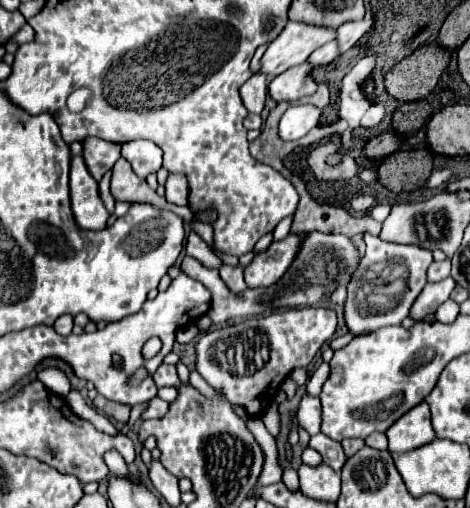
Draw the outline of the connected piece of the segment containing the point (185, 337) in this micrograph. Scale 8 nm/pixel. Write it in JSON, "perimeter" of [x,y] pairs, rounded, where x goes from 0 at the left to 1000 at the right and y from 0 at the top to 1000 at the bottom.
{"perimeter":[[[406,636],[374,652],[372,669],[385,677],[398,677],[406,673],[421,657],[421,646],[415,642],[415,638]]]}

